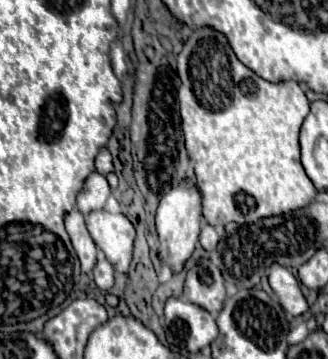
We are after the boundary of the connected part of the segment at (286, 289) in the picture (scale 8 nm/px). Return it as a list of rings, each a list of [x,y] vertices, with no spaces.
[[[272,264],[268,268],[268,280],[272,290],[278,294],[282,308],[292,314],[292,316],[302,316],[304,312],[308,312],[308,304],[306,298],[296,282],[296,278],[292,276],[292,272],[280,264]]]

